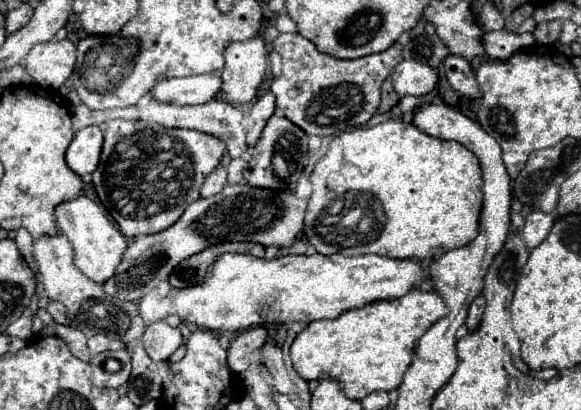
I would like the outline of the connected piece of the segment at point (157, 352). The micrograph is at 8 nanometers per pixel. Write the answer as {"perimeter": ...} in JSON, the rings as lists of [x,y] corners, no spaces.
{"perimeter":[[[157,321],[157,323],[147,325],[147,329],[141,337],[141,345],[153,361],[169,361],[169,357],[182,344],[183,336],[180,330],[167,325],[165,321]]]}

